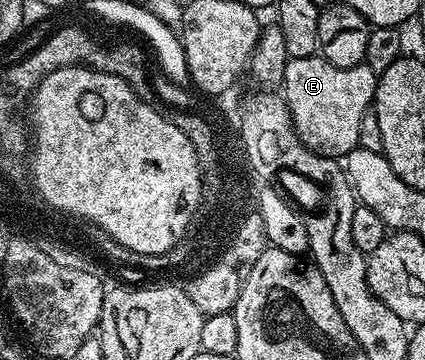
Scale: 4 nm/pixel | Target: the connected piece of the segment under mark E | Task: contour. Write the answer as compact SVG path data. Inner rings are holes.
M321 56L289 58L285 68L282 97L288 106L297 138L308 149L315 150L318 154L326 154L329 158L339 159L355 150L360 145L358 127L362 125L362 116L373 105L376 97L377 77L377 71L371 70L366 64L352 68L340 68L335 67Z

